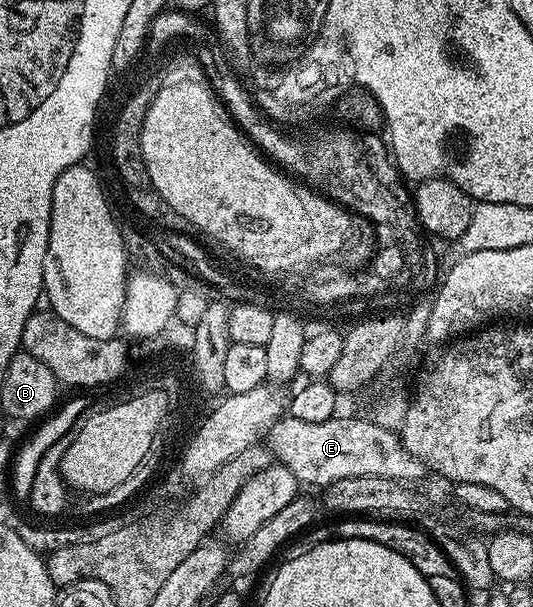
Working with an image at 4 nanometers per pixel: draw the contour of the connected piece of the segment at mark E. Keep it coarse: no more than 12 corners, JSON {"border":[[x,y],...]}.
{"border":[[338,414],[267,433],[302,485],[379,474],[417,482],[425,465],[371,418]]}

